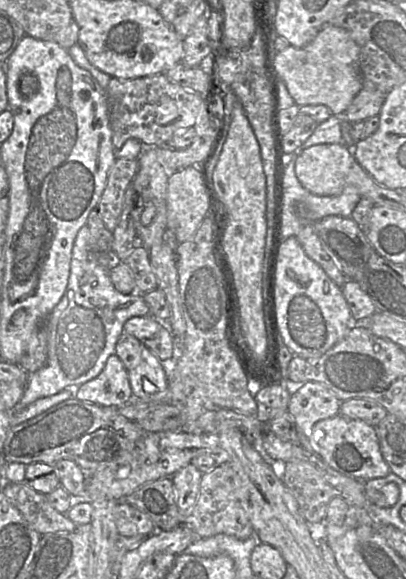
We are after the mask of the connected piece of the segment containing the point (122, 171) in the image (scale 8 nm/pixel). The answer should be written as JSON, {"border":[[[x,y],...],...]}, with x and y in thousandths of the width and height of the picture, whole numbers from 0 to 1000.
{"border":[[[288,273],[268,294],[264,320],[234,361],[271,399],[278,399],[293,385],[310,328],[323,320],[337,294],[337,273]]]}

